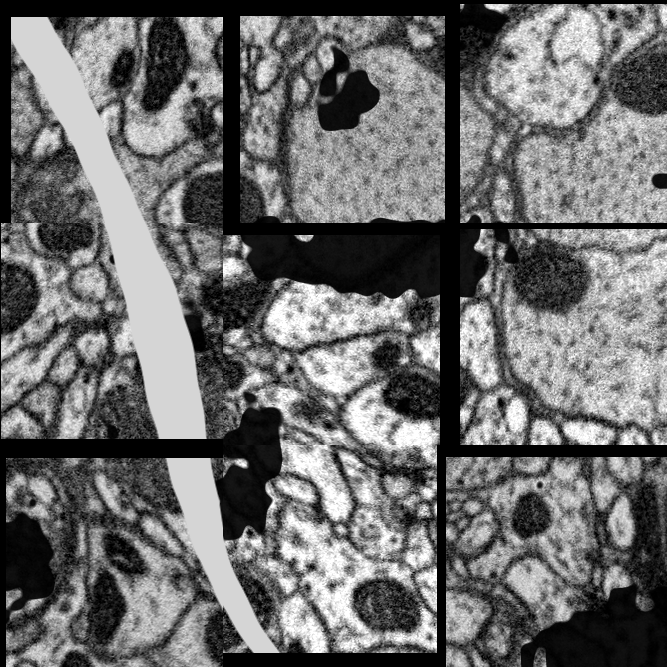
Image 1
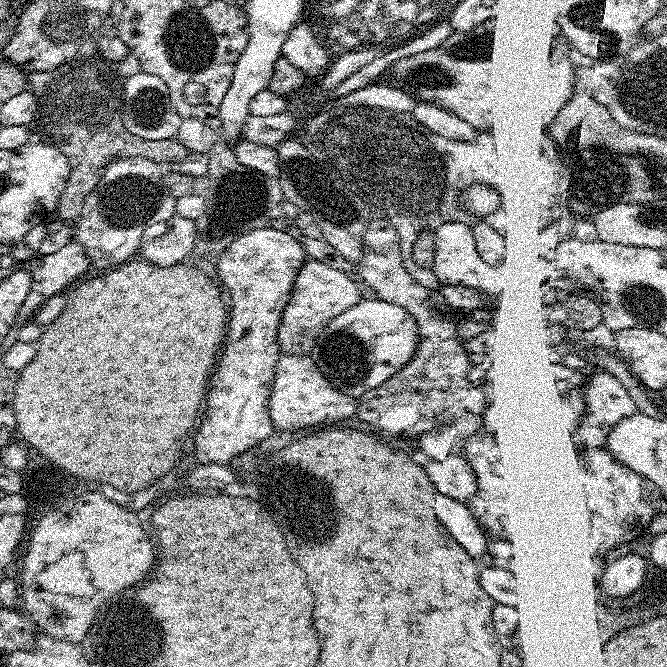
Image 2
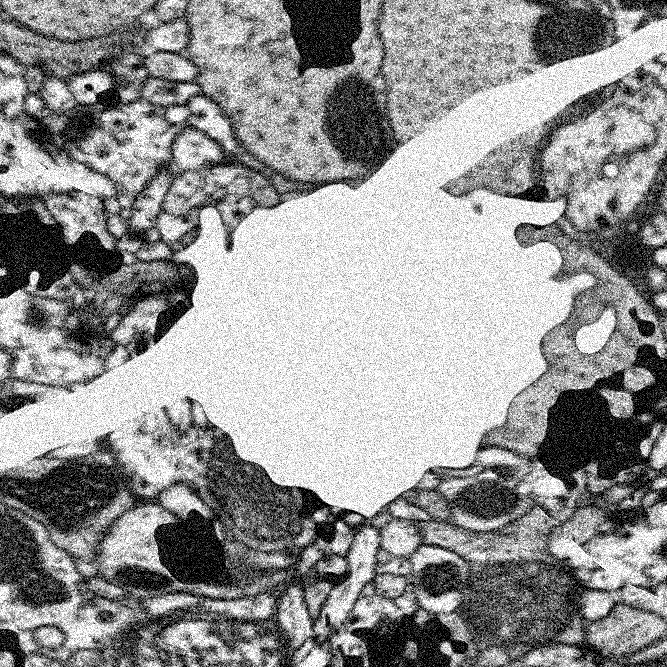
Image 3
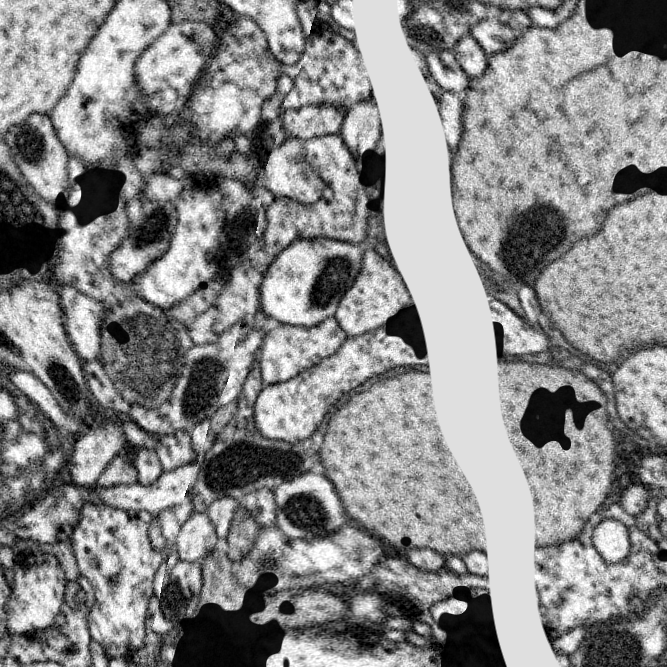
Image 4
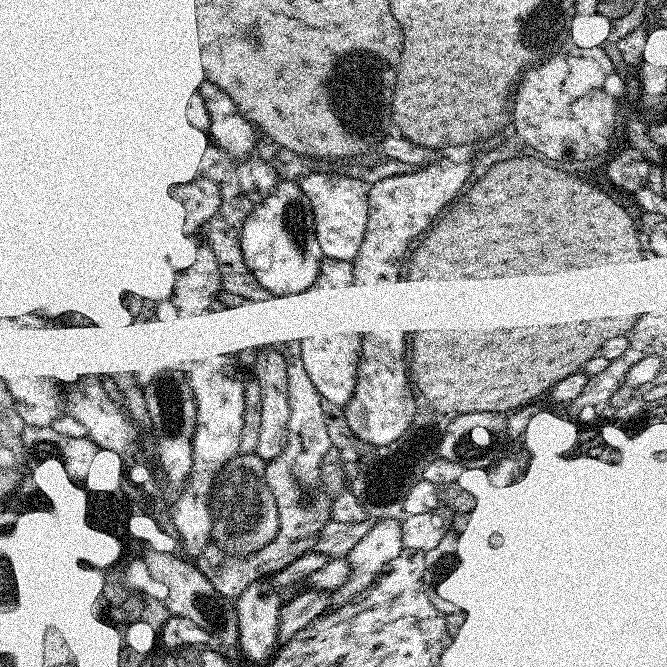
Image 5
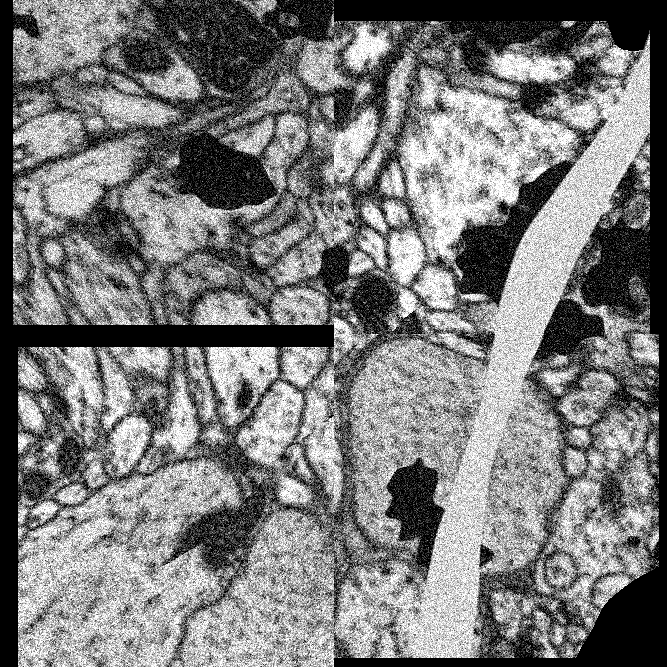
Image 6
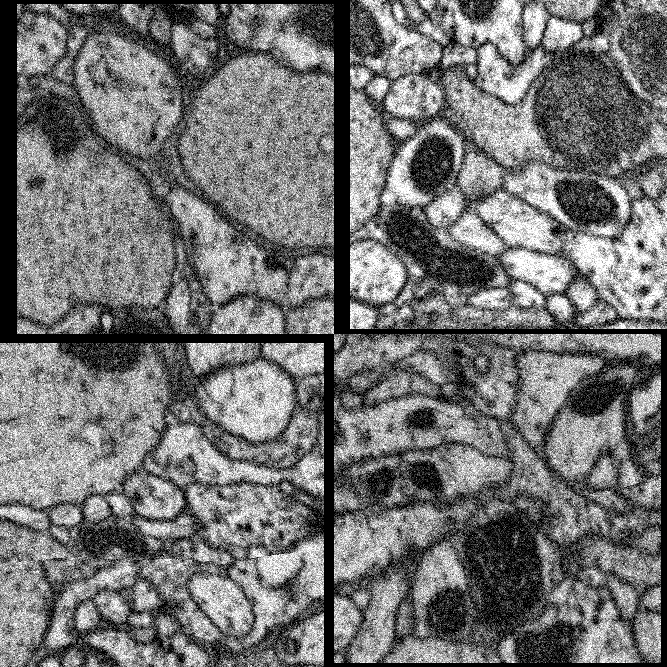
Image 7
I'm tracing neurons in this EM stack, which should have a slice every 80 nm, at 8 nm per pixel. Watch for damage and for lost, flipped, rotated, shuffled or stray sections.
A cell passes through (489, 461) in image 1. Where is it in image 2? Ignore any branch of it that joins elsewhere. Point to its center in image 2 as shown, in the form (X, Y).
(429, 392)

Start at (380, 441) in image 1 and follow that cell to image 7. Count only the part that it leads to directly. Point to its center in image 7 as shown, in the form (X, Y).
(258, 402)

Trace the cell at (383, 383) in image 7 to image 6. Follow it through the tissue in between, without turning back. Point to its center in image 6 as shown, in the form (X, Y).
(280, 215)

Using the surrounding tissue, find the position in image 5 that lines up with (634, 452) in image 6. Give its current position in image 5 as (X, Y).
(639, 384)

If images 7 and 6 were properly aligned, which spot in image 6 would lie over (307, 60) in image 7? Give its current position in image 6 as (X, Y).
(561, 513)

